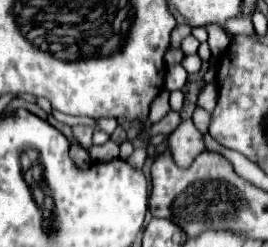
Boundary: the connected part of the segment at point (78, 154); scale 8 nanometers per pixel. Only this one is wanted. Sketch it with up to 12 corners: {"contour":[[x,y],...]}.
{"contour":[[78,144],[70,146],[70,158],[78,168],[92,164],[88,152]]}

